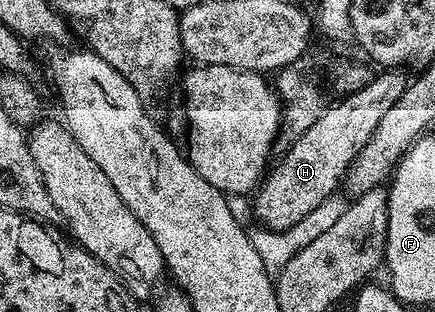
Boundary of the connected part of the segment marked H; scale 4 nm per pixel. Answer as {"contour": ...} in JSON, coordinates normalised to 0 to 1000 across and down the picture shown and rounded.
{"contour":[[[887,218],[869,234],[837,282],[793,304],[782,321],[786,327],[766,330],[743,353],[724,397],[683,433],[648,513],[623,535],[579,647],[582,696],[593,699],[609,734],[660,737],[779,606],[798,538],[853,446],[876,375],[940,276],[943,244],[936,244],[931,221]]]}

